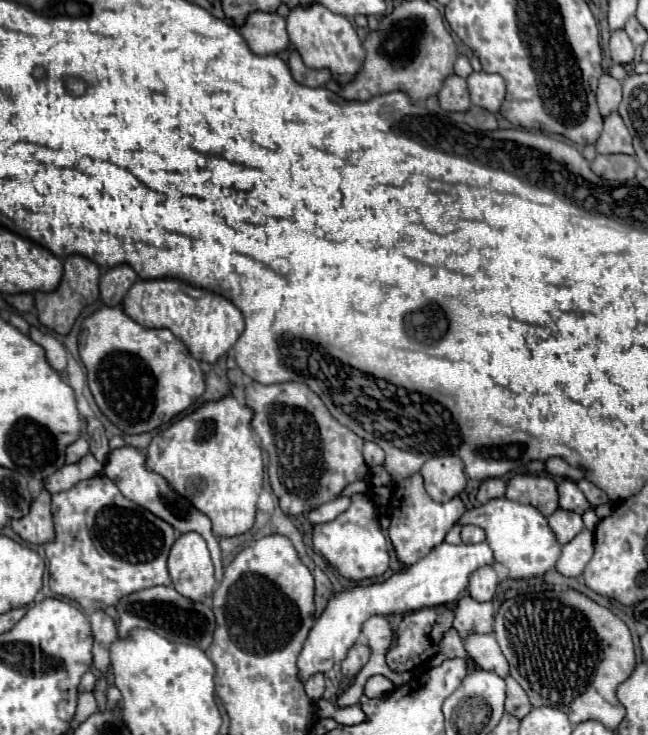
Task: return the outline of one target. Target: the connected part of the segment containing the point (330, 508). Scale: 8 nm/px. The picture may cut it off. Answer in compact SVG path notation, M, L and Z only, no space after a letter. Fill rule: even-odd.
M340 497L340 499L334 499L334 501L328 501L316 509L312 509L308 513L308 519L310 523L324 523L324 521L332 521L336 519L344 509L348 509L350 505L350 499L348 497Z

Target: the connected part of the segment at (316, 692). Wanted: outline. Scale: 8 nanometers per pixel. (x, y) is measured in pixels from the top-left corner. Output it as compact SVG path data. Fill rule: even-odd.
M314 673L312 677L306 679L304 687L306 687L308 697L312 697L312 699L320 699L322 693L324 693L324 675L322 675L322 673Z

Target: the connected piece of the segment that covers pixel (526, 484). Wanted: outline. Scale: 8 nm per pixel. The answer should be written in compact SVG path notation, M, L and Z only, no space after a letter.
M514 475L506 485L506 499L532 505L550 517L558 509L556 481L548 475Z

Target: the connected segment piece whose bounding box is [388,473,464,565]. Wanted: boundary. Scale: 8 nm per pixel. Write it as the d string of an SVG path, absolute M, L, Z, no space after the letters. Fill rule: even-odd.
M418 473L398 481L394 495L412 495L412 497L392 497L392 509L390 509L392 517L390 517L390 529L388 529L388 535L392 539L398 559L404 565L412 565L420 557L426 557L436 545L440 545L444 541L446 533L452 529L452 525L464 513L464 505L460 501L460 497L456 497L448 503L434 503L428 497ZM422 495L426 495L426 497L422 497Z

